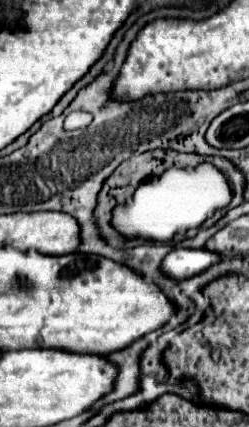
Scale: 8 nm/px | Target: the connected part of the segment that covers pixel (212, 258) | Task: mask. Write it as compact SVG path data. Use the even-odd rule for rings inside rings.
M175 248L163 260L163 270L175 280L185 280L205 272L221 262L221 256L209 248Z

